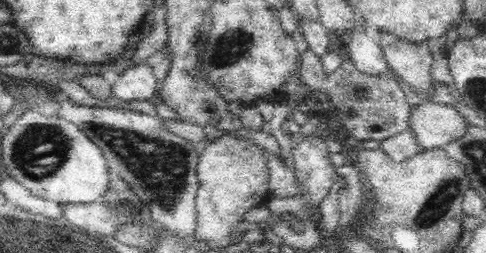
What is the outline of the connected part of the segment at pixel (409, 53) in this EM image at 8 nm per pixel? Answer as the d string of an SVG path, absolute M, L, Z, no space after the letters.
M381 32L380 37L380 46L384 51L388 65L392 68L390 73L406 81L416 93L425 94L424 99L428 99L433 89L431 73L433 53L429 49L429 44L427 42L411 43L389 32Z

